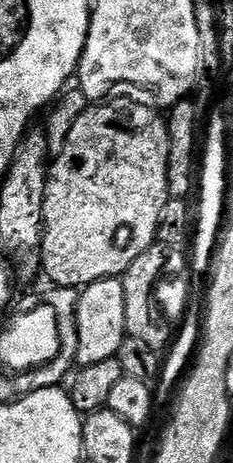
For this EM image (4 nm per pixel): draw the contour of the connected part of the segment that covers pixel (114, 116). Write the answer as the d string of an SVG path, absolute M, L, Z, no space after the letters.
M106 99L80 115L64 149L53 158L42 216L42 273L59 289L83 290L109 277L121 278L139 255L158 240L160 211L172 200L168 187L170 126L153 104Z

